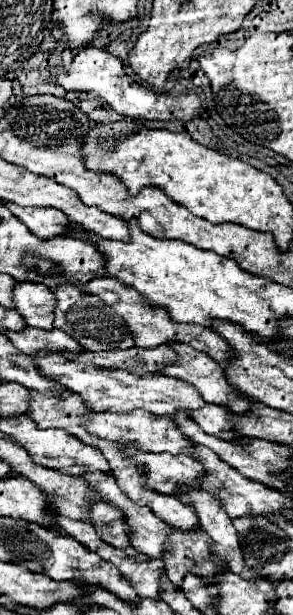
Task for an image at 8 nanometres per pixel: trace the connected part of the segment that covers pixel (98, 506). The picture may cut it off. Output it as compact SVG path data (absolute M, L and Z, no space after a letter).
M92 502L90 504L90 522L98 530L104 542L114 548L126 548L128 542L128 526L122 520L122 512L106 502Z

